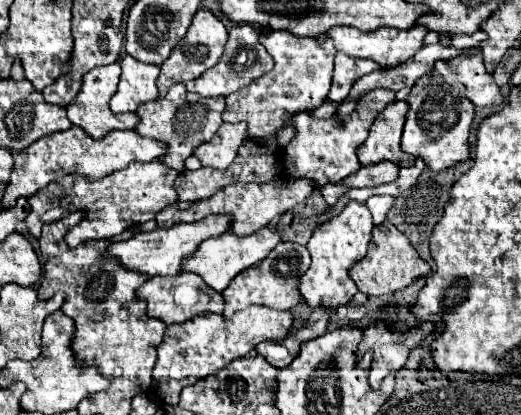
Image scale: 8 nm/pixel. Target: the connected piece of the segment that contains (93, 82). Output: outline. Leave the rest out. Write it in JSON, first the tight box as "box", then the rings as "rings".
{"box":[66,62,138,140],"rings":[[[118,62],[86,72],[84,78],[82,78],[82,88],[80,88],[78,96],[66,108],[68,110],[68,120],[72,124],[84,128],[94,140],[106,136],[110,130],[130,130],[130,128],[138,126],[138,114],[136,112],[128,112],[128,114],[114,114],[114,112],[110,112],[110,98],[116,92],[118,80],[120,80],[120,64]]]}

